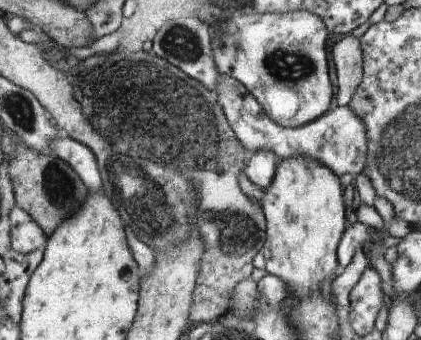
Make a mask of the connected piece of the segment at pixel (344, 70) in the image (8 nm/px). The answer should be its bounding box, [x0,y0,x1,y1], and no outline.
[332,35,363,106]

